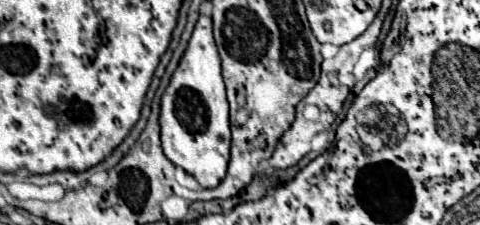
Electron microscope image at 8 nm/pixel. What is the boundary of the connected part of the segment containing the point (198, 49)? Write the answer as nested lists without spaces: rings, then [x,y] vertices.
[[[199,17],[187,49],[161,95],[161,145],[169,161],[193,175],[201,187],[217,187],[227,173],[229,163],[229,105],[221,77],[221,59],[215,47],[213,23]]]

